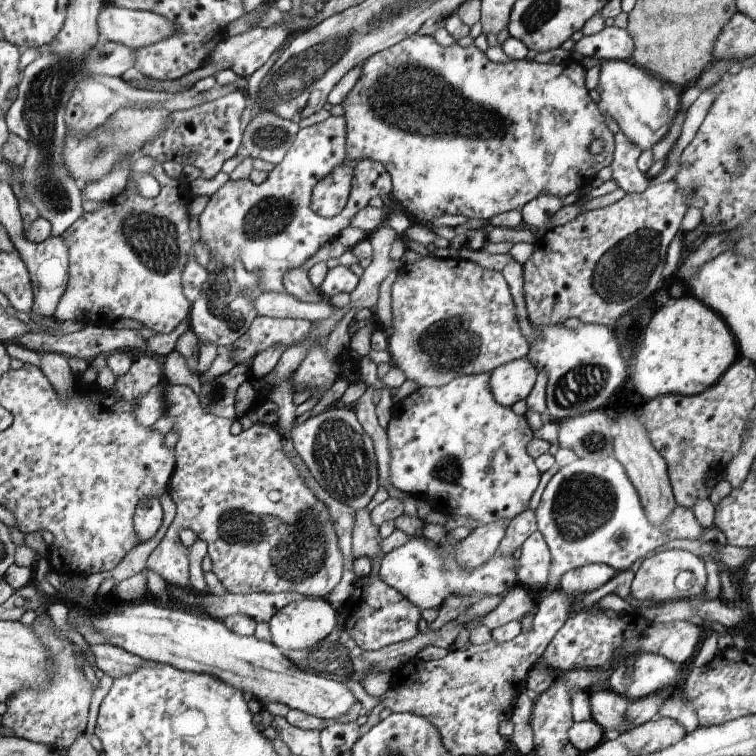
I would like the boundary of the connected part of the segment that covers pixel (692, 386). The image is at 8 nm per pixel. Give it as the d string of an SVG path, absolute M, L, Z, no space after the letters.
M690 293L655 312L644 332L630 380L648 401L667 394L700 394L740 358L735 337L723 318Z

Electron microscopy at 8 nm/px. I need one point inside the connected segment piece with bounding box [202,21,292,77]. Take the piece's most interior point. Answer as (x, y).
(245, 52)

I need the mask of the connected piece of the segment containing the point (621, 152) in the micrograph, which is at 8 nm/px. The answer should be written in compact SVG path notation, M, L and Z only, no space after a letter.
M622 131L615 135L616 152L611 166L612 176L616 176L618 186L626 193L642 193L648 187L648 176L637 167L638 157L643 151L634 144Z

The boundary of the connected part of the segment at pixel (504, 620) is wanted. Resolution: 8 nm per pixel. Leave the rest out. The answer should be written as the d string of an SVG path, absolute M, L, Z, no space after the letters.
M519 584L503 595L502 602L481 620L480 625L490 630L504 626L510 621L522 622L525 616L534 616L536 603L528 595L528 588Z

